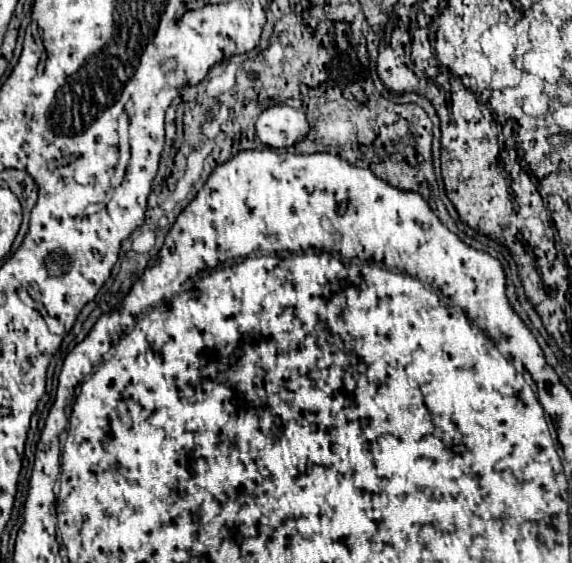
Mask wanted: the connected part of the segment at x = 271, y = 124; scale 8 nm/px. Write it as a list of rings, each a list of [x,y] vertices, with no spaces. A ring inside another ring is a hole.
[[[289,106],[267,108],[257,124],[257,136],[267,146],[293,146],[309,132],[309,122],[301,110]]]

